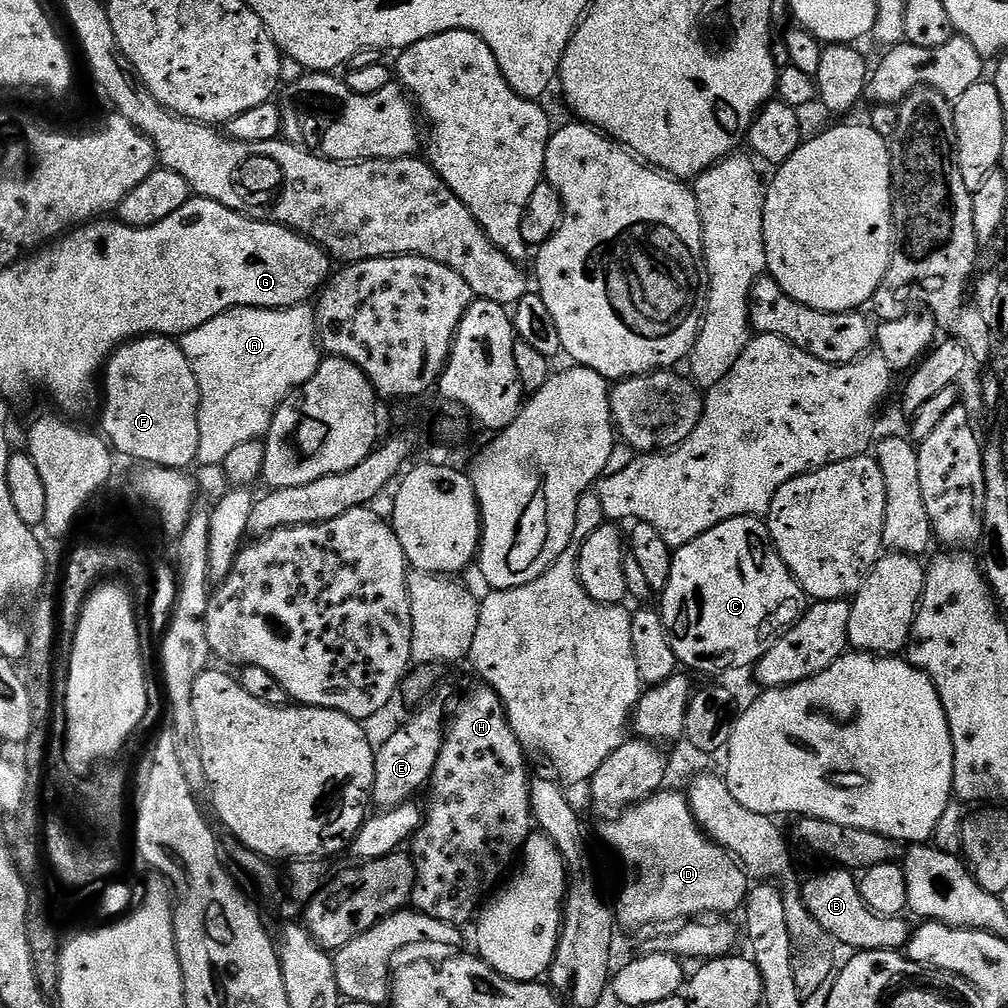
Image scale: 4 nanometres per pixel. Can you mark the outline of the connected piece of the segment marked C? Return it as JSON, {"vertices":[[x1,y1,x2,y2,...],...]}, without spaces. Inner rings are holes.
{"vertices":[[754,516,730,518,710,530,706,530,706,534,694,538,694,542,675,549,672,565,670,566,670,582,666,582,666,590,659,597,659,600,658,611,661,618,664,619,666,634,670,638,670,646,674,650,677,661,683,667,685,664,686,667,693,668,693,670,688,669,693,673,724,672,727,668,732,667,751,669,764,657,766,650,770,650,770,646,774,646,774,642,778,642,780,636,786,635,800,621,806,607,806,597,803,590,800,589,800,583,792,577,792,571,784,565,782,558,776,552,775,546,772,545,772,539,768,536,767,523,763,519]]}

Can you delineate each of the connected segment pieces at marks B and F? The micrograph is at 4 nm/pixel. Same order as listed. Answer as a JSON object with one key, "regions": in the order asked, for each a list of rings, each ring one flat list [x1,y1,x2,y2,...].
{"regions":[[[832,870,821,876,812,876,803,881,802,895,806,910,836,939,837,945,845,946,856,952,894,952,903,949,908,943,910,927,907,919,898,916,880,916,866,906,860,893,857,877,848,870]],[[142,336,120,345,102,373,102,396,103,392,102,432,119,455,141,460,144,466,177,470,188,470,197,463,198,378,175,339]]]}

